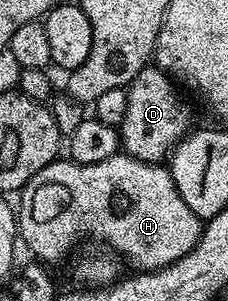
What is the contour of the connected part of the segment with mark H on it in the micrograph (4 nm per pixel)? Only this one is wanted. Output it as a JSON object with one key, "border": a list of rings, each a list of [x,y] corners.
{"border":[[[126,153],[110,155],[105,161],[97,161],[96,163],[73,163],[70,161],[50,163],[45,165],[45,169],[41,169],[37,174],[31,176],[30,186],[30,191],[32,190],[31,196],[17,203],[17,235],[21,240],[22,246],[24,243],[35,254],[32,256],[36,260],[42,261],[47,265],[52,265],[51,263],[57,262],[58,259],[65,258],[82,239],[104,239],[112,247],[108,247],[112,252],[118,253],[124,260],[127,258],[135,266],[135,269],[142,269],[144,272],[157,271],[160,267],[170,267],[172,263],[177,262],[181,257],[185,257],[185,253],[192,251],[197,245],[200,233],[204,229],[204,224],[200,218],[182,200],[181,193],[175,188],[174,179],[166,166],[158,163],[146,163],[140,159],[134,159],[133,156]]]}

